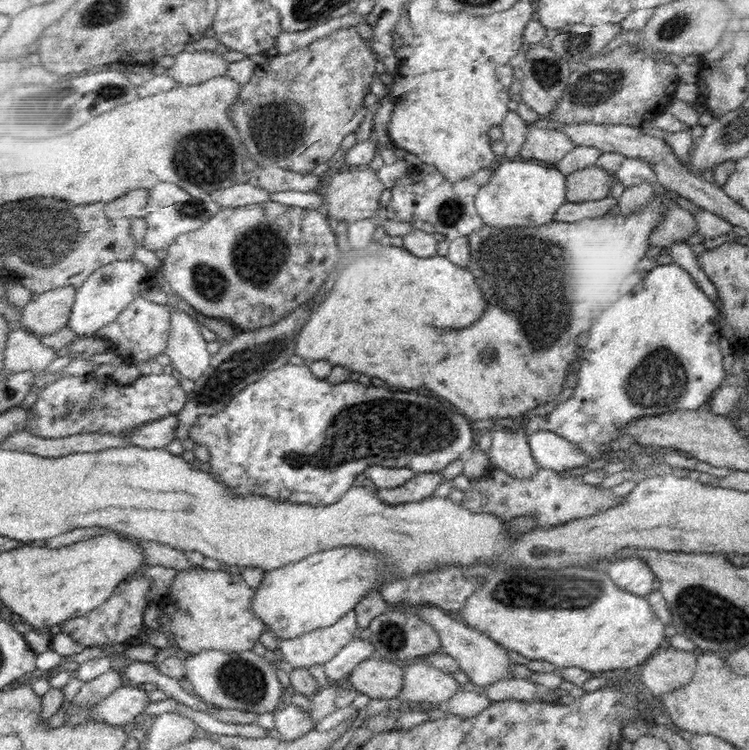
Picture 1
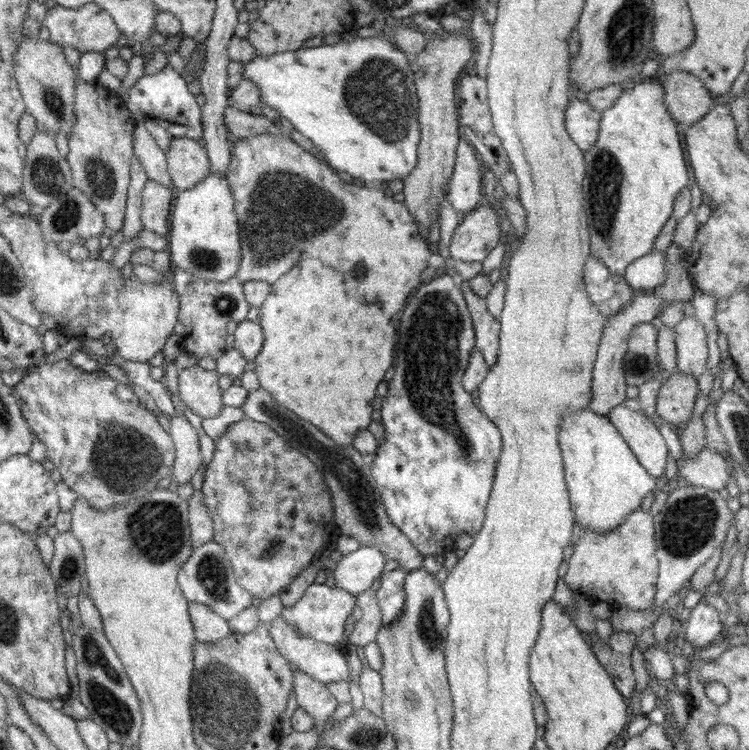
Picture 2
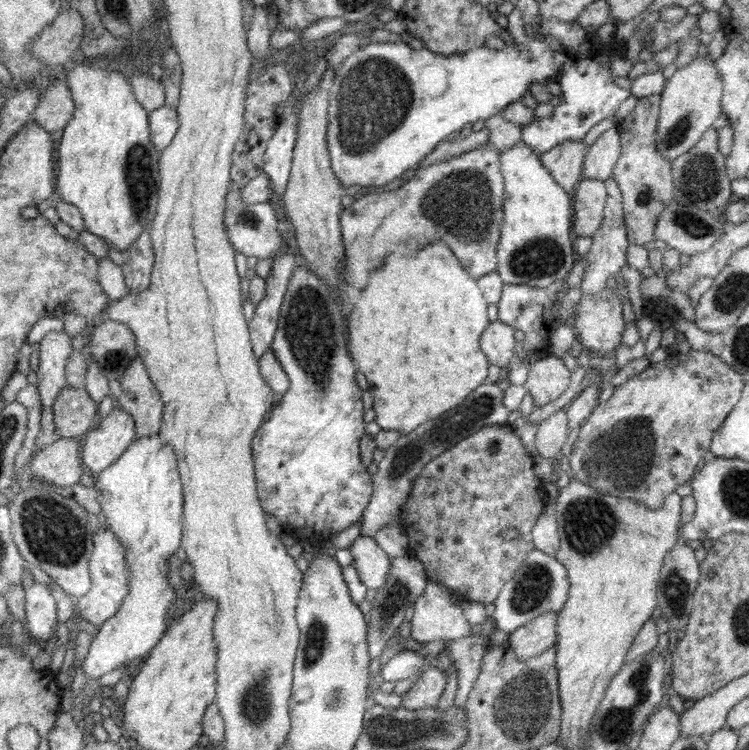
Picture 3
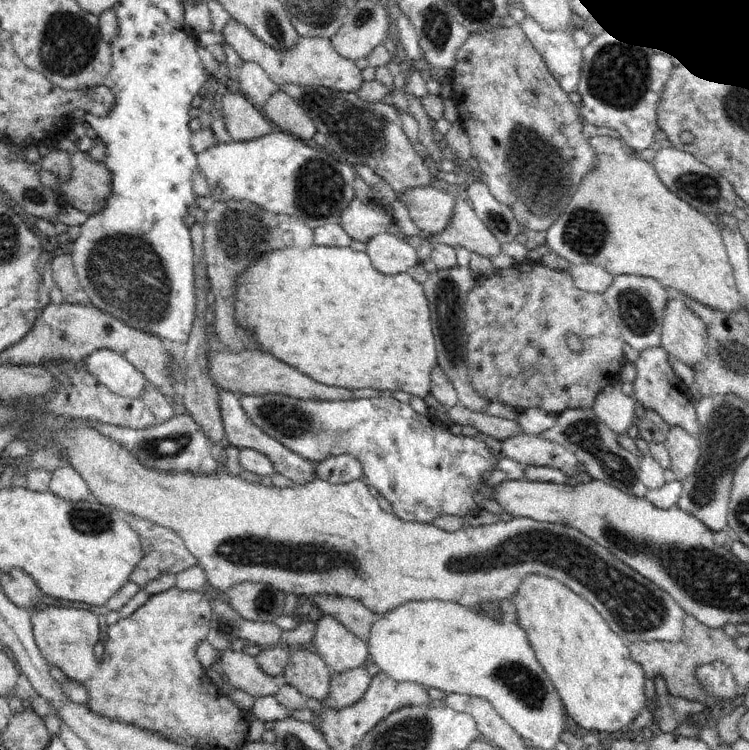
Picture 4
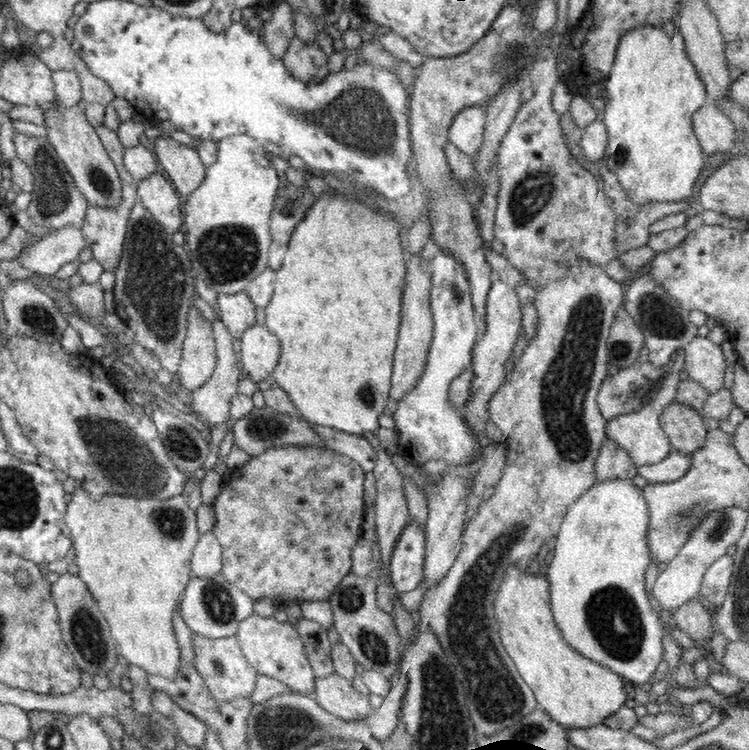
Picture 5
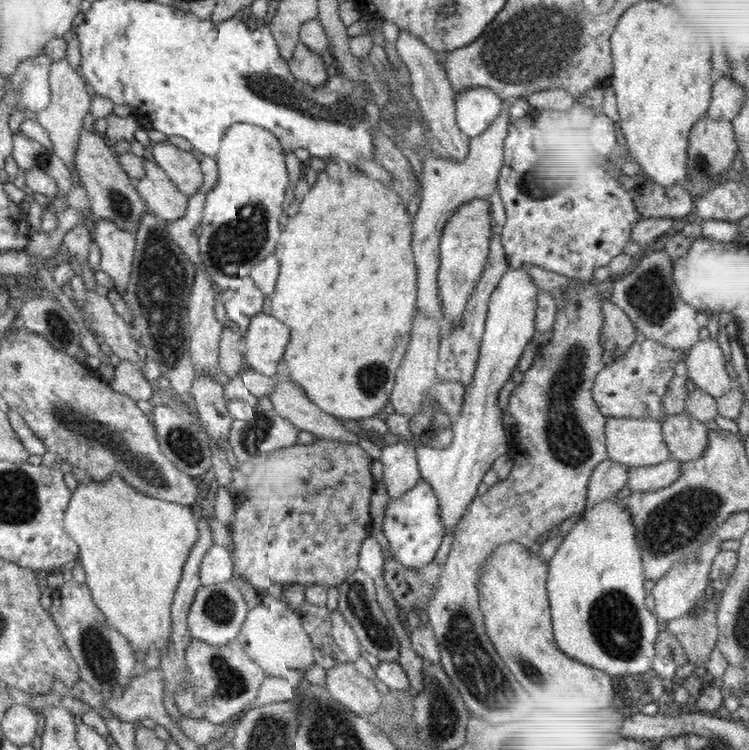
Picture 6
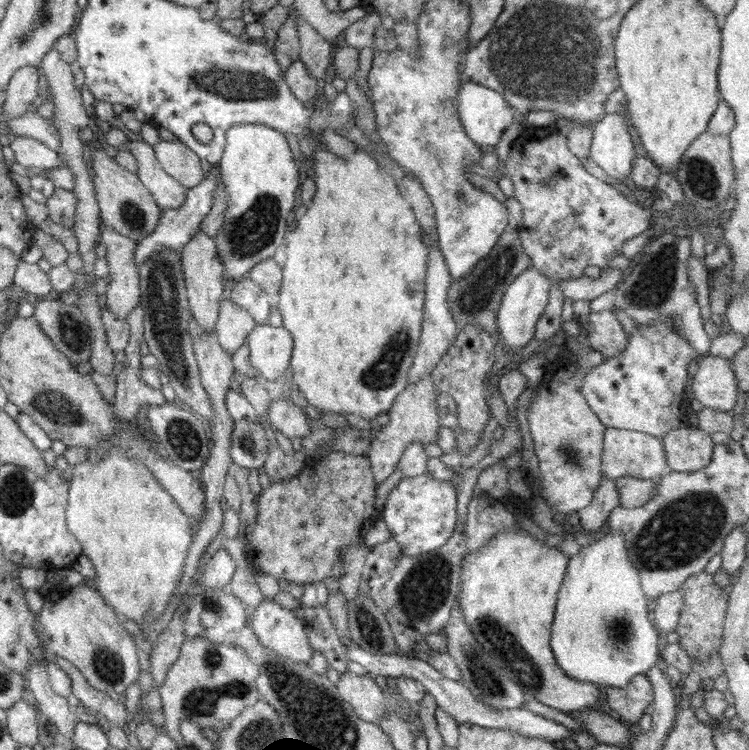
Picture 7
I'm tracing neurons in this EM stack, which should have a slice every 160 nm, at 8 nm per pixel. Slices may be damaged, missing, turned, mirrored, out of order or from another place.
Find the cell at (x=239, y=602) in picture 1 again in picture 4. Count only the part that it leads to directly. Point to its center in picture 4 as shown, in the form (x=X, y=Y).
(x=500, y=735)

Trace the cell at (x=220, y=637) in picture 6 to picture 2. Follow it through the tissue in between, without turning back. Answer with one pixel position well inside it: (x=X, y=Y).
(x=207, y=579)

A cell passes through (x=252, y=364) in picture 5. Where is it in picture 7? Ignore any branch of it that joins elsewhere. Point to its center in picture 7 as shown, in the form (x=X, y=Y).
(x=270, y=348)

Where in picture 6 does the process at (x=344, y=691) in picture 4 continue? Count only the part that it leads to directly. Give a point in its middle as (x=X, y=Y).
(x=642, y=479)

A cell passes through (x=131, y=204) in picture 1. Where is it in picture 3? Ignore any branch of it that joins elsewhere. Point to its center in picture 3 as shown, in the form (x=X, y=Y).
(x=532, y=639)

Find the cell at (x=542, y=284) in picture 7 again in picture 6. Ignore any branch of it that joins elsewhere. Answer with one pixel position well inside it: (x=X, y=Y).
(x=456, y=474)

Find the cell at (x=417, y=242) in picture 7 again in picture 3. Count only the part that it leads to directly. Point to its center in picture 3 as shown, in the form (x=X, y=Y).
(x=416, y=332)

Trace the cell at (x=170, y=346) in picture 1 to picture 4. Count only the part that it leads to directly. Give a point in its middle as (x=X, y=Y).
(x=528, y=450)

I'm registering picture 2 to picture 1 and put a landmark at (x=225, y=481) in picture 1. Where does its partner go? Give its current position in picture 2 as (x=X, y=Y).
(x=480, y=533)

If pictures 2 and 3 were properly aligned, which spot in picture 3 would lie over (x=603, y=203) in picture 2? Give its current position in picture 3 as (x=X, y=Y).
(x=145, y=203)

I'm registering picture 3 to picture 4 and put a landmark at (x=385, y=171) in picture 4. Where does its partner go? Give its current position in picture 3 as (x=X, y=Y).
(x=567, y=311)

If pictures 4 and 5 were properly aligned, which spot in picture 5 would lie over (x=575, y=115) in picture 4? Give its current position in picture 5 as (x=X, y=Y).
(x=57, y=473)

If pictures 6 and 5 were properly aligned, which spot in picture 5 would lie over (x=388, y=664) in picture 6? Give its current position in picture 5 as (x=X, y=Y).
(x=386, y=675)

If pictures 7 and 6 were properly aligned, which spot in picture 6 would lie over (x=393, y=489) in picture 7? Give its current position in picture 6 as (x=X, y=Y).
(x=393, y=483)

